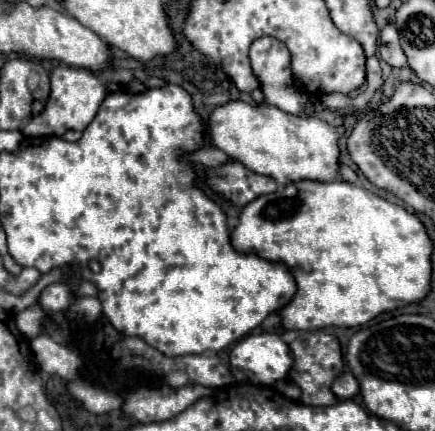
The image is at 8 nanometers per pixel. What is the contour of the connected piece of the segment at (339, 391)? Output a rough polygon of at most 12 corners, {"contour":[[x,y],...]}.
{"contour":[[349,371],[333,381],[339,399],[353,399],[359,383]]}

